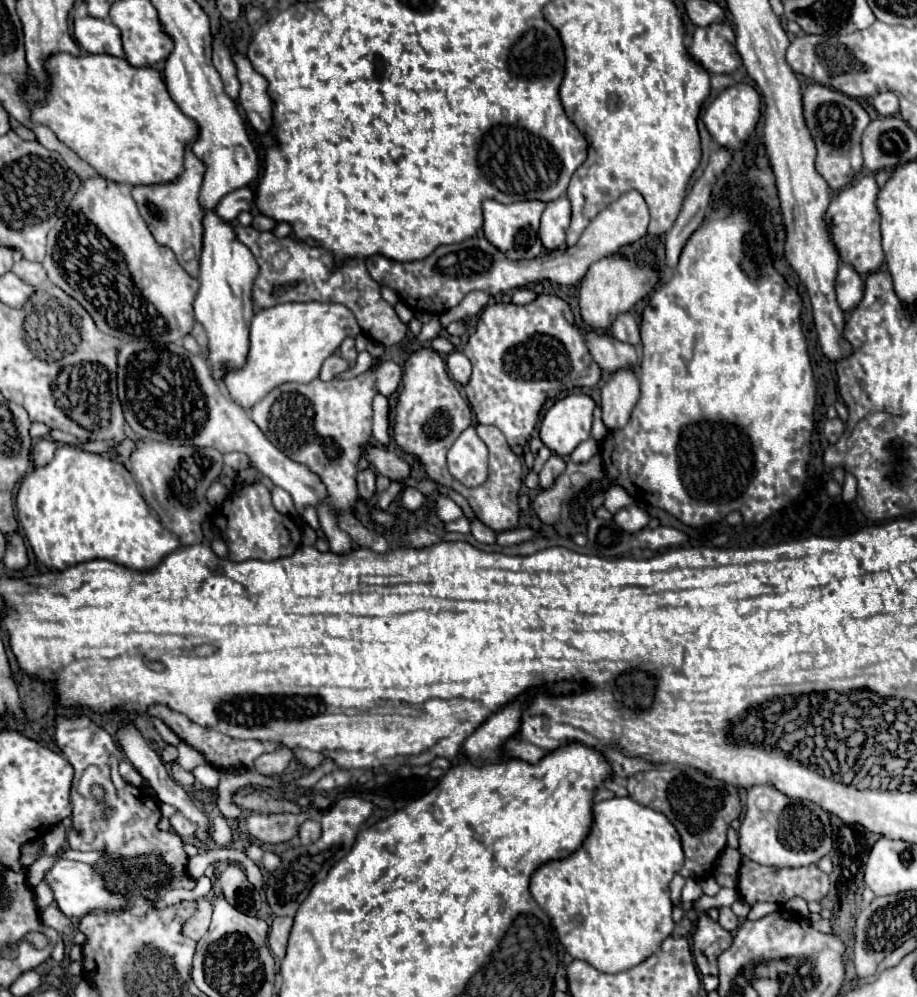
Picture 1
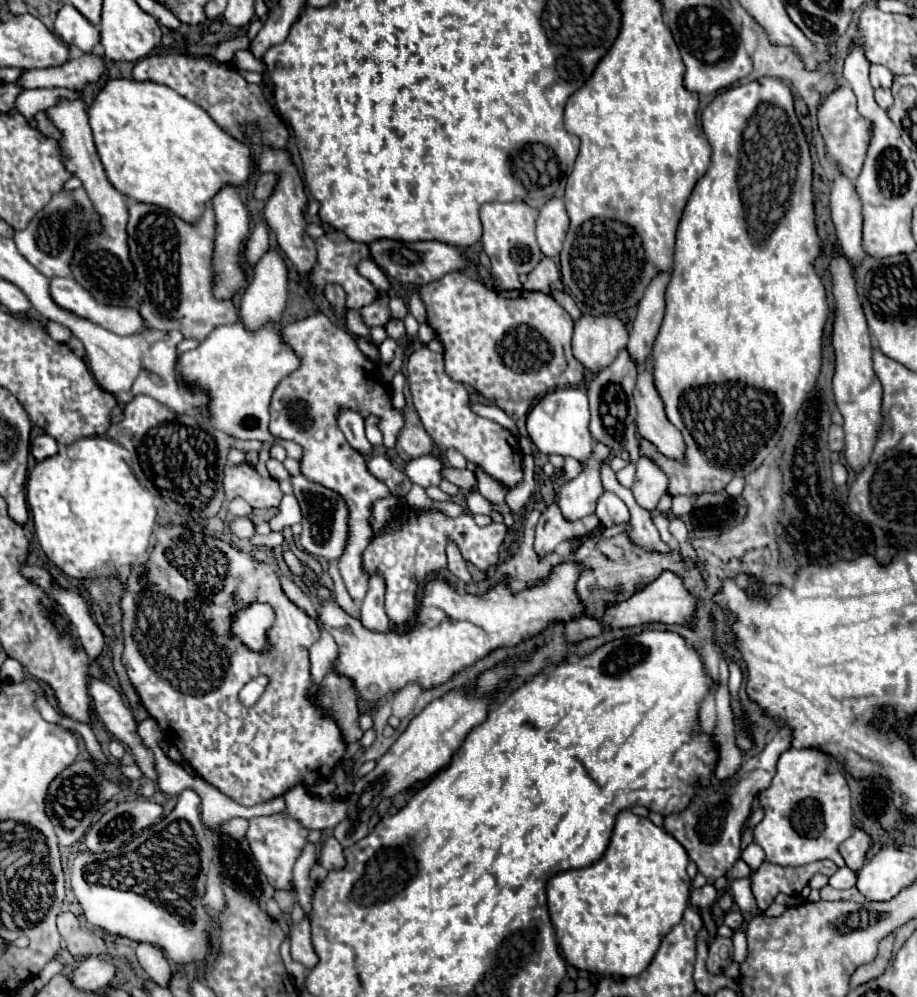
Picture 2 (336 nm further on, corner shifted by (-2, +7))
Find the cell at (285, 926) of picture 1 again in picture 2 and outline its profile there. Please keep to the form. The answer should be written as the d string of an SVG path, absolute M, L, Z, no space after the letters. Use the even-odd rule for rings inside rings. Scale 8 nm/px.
M304 917L300 923L290 925L290 953L294 961L300 961L308 969L312 969L318 963L318 955L314 953L314 947L310 941L308 917Z

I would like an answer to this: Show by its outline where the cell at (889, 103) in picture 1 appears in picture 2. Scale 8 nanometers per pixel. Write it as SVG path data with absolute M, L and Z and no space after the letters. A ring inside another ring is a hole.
M870 65L870 83L872 83L874 89L878 89L878 87L886 87L886 89L892 87L892 79L894 79L894 75L886 67Z

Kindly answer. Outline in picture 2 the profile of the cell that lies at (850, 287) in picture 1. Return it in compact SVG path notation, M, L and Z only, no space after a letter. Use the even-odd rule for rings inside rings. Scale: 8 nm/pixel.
M838 175L830 195L830 217L836 227L836 237L844 255L854 267L862 265L866 253L862 249L862 213L854 185L844 175Z

